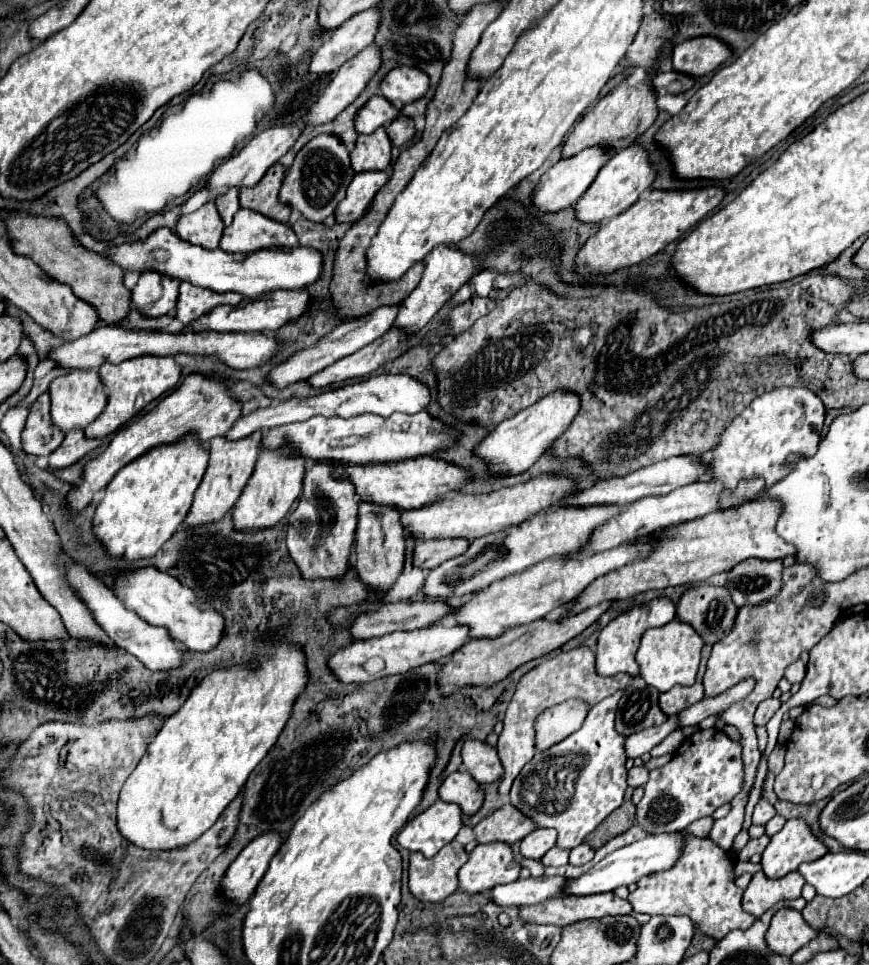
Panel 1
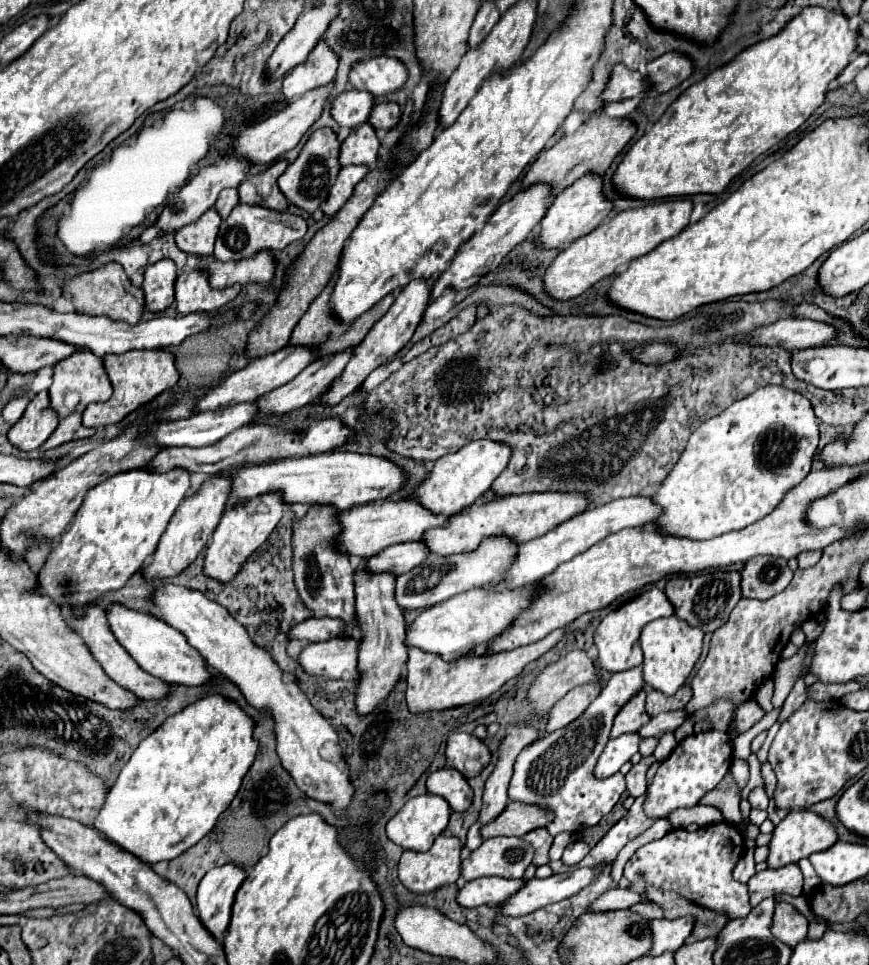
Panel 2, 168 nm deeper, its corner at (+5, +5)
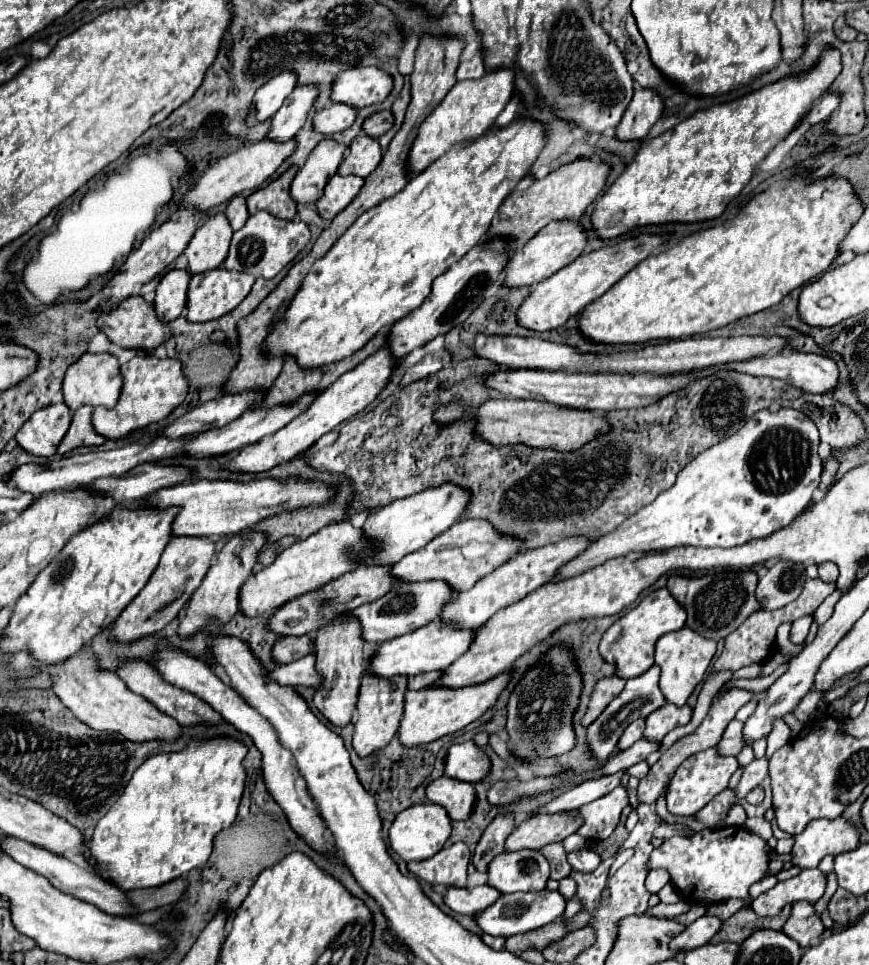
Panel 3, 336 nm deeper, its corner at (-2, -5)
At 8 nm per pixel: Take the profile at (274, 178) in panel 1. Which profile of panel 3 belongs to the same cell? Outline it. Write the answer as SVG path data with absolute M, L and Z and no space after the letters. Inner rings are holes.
M291 166L277 180L267 184L265 188L255 190L251 196L247 196L249 214L265 210L277 218L293 220L293 216L297 212L297 204L289 196L289 186L291 186L291 180L295 174L297 174L297 166Z

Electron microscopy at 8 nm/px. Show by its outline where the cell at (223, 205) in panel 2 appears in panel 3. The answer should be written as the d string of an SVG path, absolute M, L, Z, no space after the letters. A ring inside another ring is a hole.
M241 194L235 196L235 198L231 198L231 200L229 200L229 206L227 206L227 210L225 210L225 214L227 214L227 218L229 218L231 228L233 228L235 232L241 230L241 228L245 226L247 218L249 218L249 212L247 212L247 206L245 206L245 198L243 198Z

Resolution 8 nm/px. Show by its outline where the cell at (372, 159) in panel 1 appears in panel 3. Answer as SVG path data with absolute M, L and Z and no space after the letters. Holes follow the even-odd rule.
M359 134L351 146L349 146L349 156L341 162L339 166L339 172L341 176L349 176L349 174L355 174L355 176L369 176L369 172L373 168L377 168L377 164L381 162L381 146L375 138L367 136L367 134Z

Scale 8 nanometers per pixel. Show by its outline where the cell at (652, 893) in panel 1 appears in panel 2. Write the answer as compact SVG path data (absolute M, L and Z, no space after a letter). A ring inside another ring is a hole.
M728 822L708 824L694 832L678 828L670 830L664 838L638 848L626 862L624 876L630 880L630 890L642 896L646 896L646 886L656 886L662 890L678 892L686 900L704 908L726 912L730 918L740 918L752 910L748 902L748 888L732 878L732 870L742 854L744 840L740 830Z

